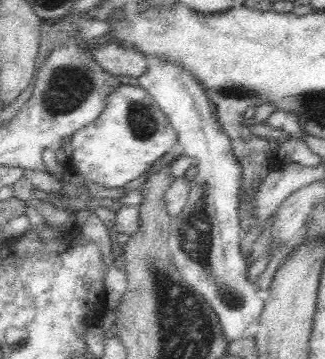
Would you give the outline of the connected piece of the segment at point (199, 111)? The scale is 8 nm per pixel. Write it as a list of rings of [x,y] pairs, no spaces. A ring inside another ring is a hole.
[[[155,60],[145,67],[145,71],[137,77],[138,85],[146,89],[167,116],[171,126],[177,132],[177,141],[182,147],[182,155],[192,157],[197,164],[197,177],[188,194],[185,209],[179,217],[171,221],[171,235],[169,235],[169,249],[173,262],[181,275],[193,289],[194,294],[201,294],[204,300],[213,308],[219,320],[226,343],[239,341],[252,333],[260,320],[264,301],[259,297],[258,289],[253,282],[247,280],[248,265],[239,252],[242,236],[240,229],[240,199],[242,165],[234,156],[234,149],[230,137],[223,133],[217,118],[211,111],[209,99],[203,92],[201,84],[191,76],[191,72],[179,68],[167,60]]]

